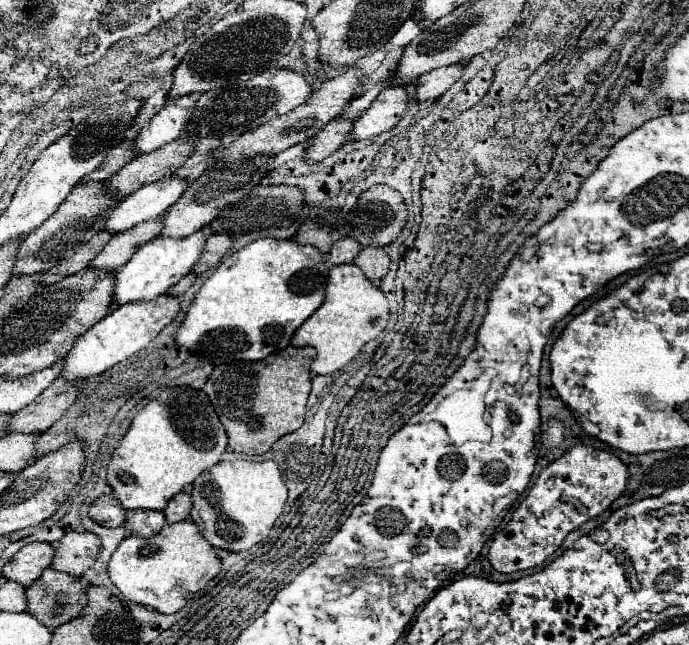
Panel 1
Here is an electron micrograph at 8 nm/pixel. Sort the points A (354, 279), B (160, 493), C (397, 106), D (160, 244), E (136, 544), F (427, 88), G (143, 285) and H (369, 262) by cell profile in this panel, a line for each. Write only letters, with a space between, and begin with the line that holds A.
A
B
C
D G
E
F
H

